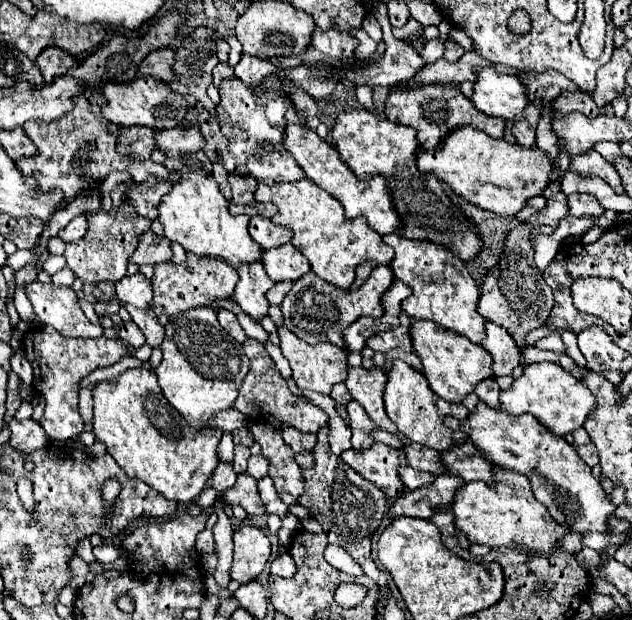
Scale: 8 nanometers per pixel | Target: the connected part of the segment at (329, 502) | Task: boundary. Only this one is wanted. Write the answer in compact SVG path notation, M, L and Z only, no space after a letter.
M327 426L317 432L317 444L313 448L315 452L315 466L303 470L305 476L305 490L299 498L303 506L311 512L311 516L323 526L327 538L331 544L343 546L357 564L361 564L363 572L373 578L379 584L387 584L385 574L375 566L371 560L371 534L379 528L385 512L387 512L387 496L379 492L377 486L369 484L361 474L353 472L349 464L341 460L341 456L335 456L327 442Z

